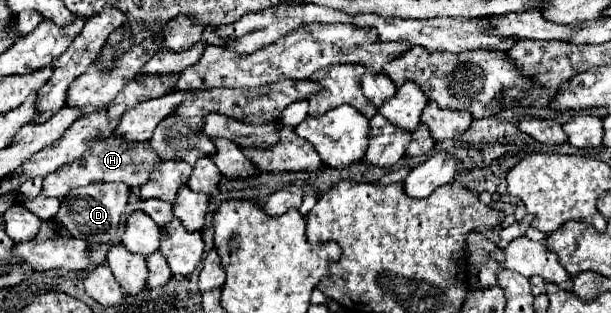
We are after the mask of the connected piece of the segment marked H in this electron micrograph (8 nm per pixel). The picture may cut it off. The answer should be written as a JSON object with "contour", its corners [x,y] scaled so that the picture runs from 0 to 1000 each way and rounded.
{"contour":[[[178,435],[178,441],[152,460],[149,479],[139,486],[123,518],[106,524],[106,530],[100,530],[100,543],[90,543],[87,556],[74,562],[64,626],[103,633],[116,601],[139,594],[146,581],[205,581],[221,601],[244,575],[244,550],[247,550],[250,524],[257,524],[257,518],[260,518],[260,498],[250,486],[244,454],[205,454],[205,447]]]}

